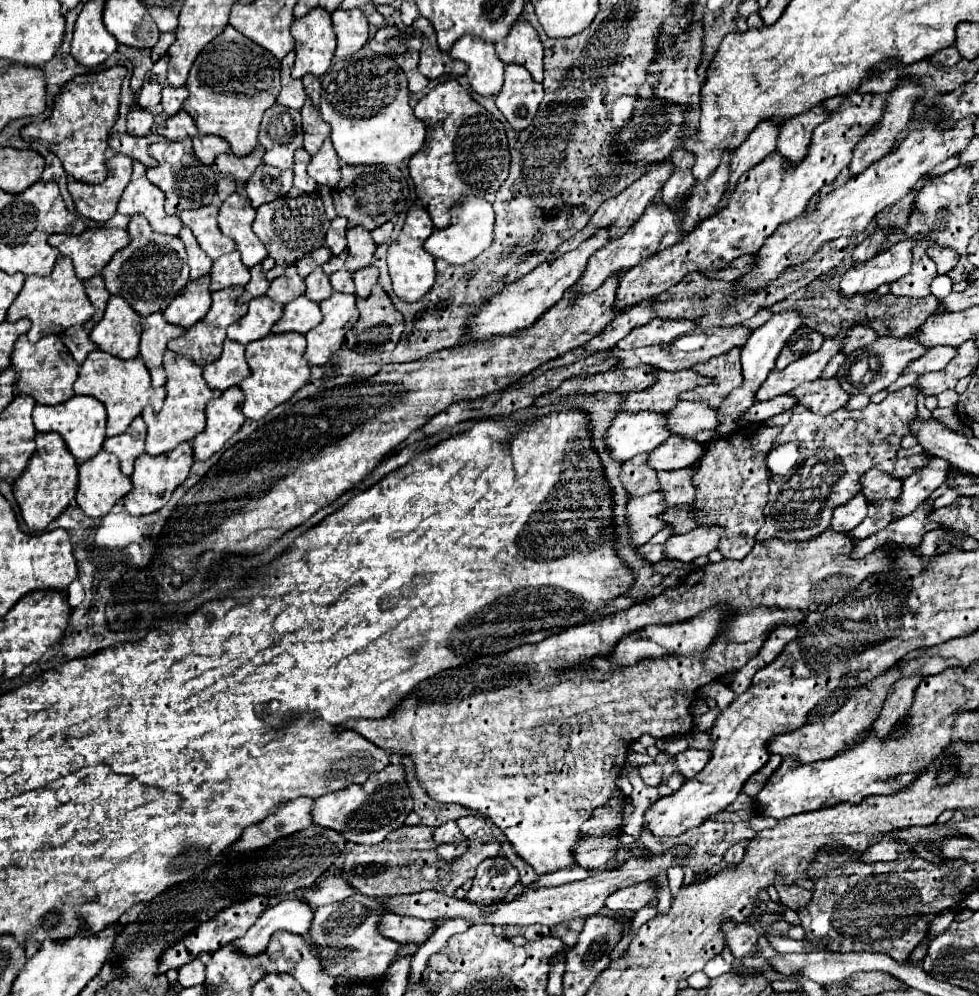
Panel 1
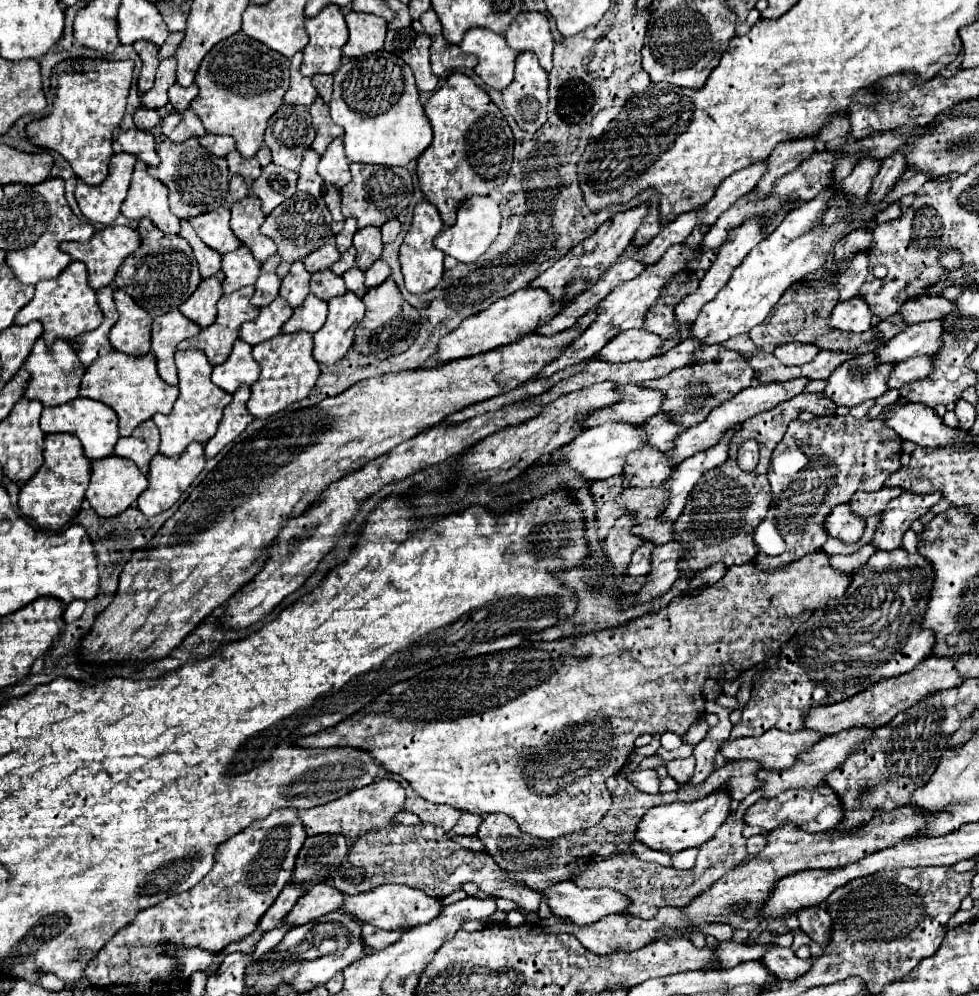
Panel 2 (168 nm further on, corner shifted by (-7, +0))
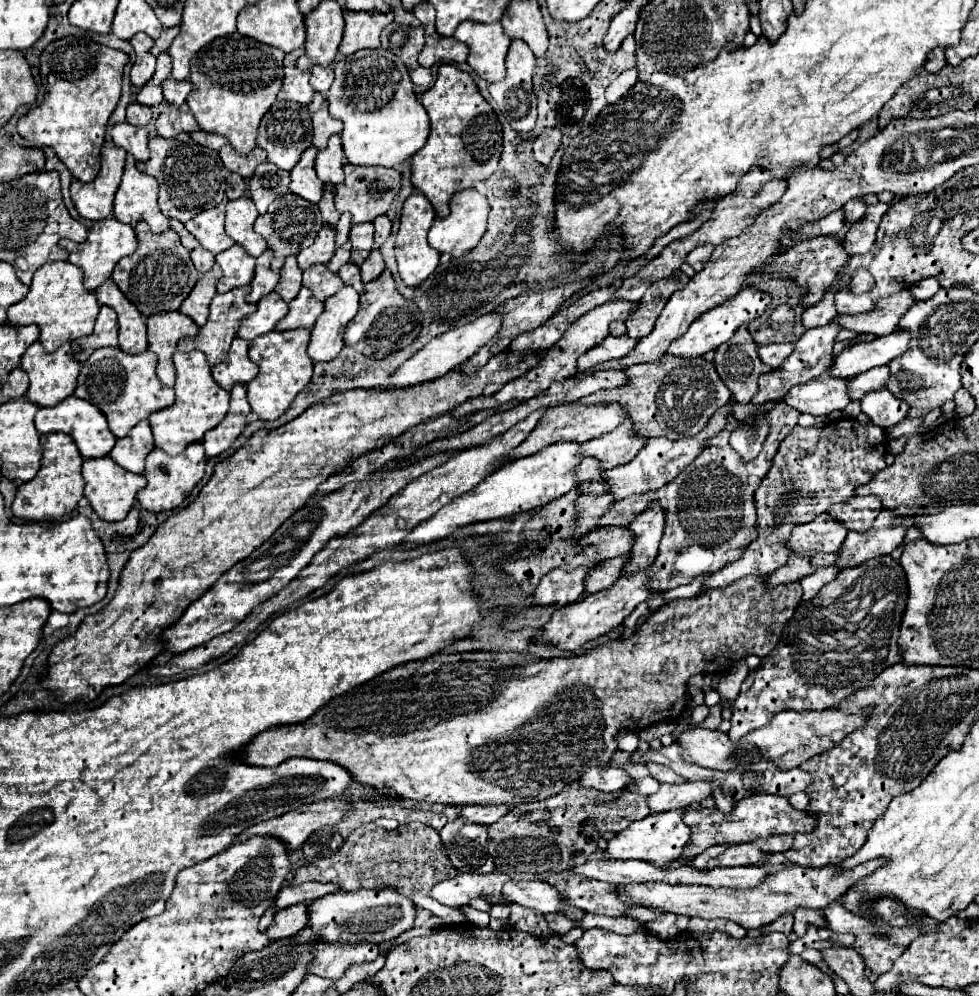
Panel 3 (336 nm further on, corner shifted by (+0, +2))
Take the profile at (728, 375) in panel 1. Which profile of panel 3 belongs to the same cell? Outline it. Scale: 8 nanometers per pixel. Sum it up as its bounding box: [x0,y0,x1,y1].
[581,354,731,440]

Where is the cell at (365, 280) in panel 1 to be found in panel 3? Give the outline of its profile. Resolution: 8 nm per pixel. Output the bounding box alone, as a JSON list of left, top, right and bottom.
[361,250,385,282]

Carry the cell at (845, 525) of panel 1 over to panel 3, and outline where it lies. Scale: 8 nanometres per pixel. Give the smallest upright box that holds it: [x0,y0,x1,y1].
[789,516,845,556]

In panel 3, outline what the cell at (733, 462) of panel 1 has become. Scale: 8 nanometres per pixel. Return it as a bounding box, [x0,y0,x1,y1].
[597,402,799,592]

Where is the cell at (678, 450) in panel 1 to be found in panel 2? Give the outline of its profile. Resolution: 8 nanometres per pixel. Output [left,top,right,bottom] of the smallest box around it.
[624,446,676,486]

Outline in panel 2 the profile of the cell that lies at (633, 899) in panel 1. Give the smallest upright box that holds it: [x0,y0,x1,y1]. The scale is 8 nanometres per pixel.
[544,880,632,924]

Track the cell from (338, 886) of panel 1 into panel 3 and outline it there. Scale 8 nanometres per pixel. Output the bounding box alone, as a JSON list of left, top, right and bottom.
[267,904,309,940]

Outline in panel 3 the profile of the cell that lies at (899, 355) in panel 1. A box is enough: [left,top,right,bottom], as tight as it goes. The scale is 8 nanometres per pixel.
[783,370,849,416]

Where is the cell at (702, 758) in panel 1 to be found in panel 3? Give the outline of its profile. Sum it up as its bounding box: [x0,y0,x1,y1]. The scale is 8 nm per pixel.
[649,764,683,784]

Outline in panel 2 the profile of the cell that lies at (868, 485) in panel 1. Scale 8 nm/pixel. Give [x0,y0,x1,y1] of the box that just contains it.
[850,488,902,518]

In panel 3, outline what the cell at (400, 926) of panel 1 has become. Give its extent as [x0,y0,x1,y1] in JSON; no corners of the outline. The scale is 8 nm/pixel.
[307,944,379,980]

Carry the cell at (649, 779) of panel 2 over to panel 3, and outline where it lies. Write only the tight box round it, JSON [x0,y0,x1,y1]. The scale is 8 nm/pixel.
[579,768,631,792]

